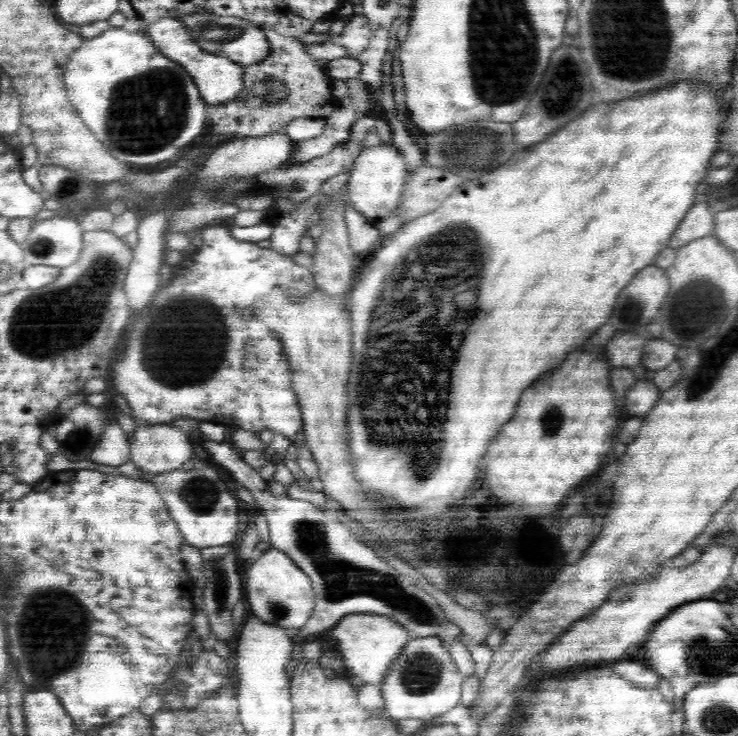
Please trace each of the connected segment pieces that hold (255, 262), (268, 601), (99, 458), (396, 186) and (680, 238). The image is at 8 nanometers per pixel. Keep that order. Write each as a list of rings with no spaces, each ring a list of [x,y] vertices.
[[[204,226],[193,234],[202,237],[204,246],[185,256],[177,266],[174,266],[172,278],[161,284],[160,290],[154,294],[152,302],[144,310],[138,312],[137,317],[134,317],[125,336],[125,340],[128,338],[128,342],[124,342],[124,350],[121,352],[120,358],[116,358],[116,362],[114,362],[116,366],[112,366],[112,372],[108,374],[107,380],[110,380],[110,384],[114,386],[114,390],[118,394],[122,394],[126,398],[131,408],[130,416],[139,424],[154,425],[158,422],[170,422],[174,418],[196,418],[196,420],[222,424],[228,429],[244,429],[258,434],[261,430],[268,429],[292,440],[296,434],[302,431],[303,424],[298,397],[291,385],[290,364],[288,364],[288,358],[282,348],[282,342],[272,332],[264,330],[264,318],[256,318],[256,302],[260,302],[260,298],[270,298],[272,292],[276,292],[276,290],[282,292],[284,296],[296,298],[296,302],[300,302],[308,294],[316,292],[312,269],[296,264],[290,255],[277,254],[270,248],[260,248],[254,242],[240,242],[230,236],[228,228],[222,228],[222,226]]]
[[[271,546],[246,565],[246,573],[246,598],[252,616],[284,629],[299,629],[308,622],[315,608],[311,580],[285,552]]]
[[[112,418],[92,452],[92,461],[104,466],[119,467],[129,461],[129,449],[130,441],[127,433]]]
[[[388,139],[382,146],[364,148],[360,152],[360,156],[354,160],[346,184],[351,205],[372,222],[379,223],[388,219],[392,212],[398,208],[400,194],[404,190],[404,178],[408,172],[404,156],[389,143]]]
[[[708,202],[692,205],[678,228],[674,230],[674,234],[668,241],[668,247],[678,250],[682,246],[688,245],[690,241],[710,235],[714,228],[714,218],[716,218],[710,205],[712,204],[708,204]]]

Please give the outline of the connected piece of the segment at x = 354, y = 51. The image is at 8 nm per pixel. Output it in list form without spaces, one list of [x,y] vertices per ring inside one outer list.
[[[351,15],[344,31],[330,40],[334,45],[340,45],[348,52],[348,56],[357,58],[365,51],[373,38],[370,24],[365,15]]]

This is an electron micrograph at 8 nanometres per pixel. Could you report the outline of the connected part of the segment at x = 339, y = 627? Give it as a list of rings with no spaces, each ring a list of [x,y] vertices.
[[[354,613],[343,616],[334,625],[334,638],[338,638],[340,642],[343,667],[364,683],[381,686],[391,664],[399,657],[411,636],[390,617],[376,613]]]

